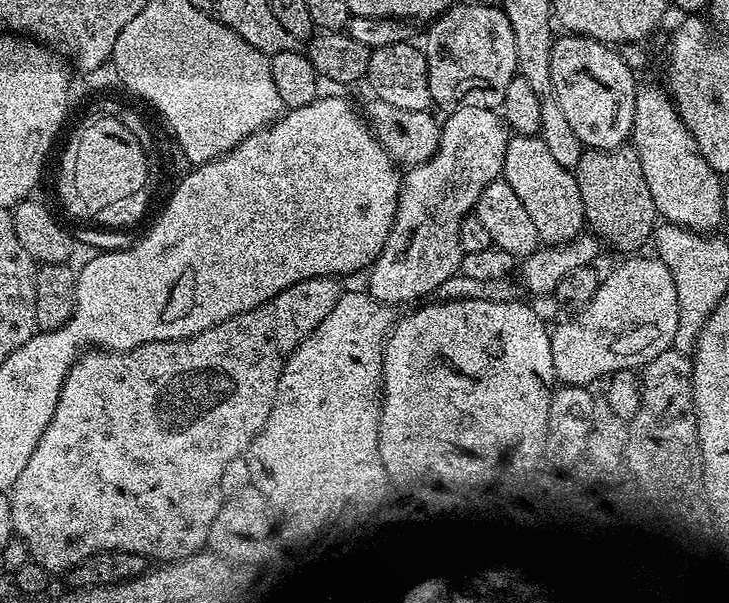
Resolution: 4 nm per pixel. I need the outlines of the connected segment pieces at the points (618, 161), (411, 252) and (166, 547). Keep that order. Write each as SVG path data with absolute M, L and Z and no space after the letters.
M585 148L574 175L582 194L587 227L605 245L613 244L618 251L632 254L643 249L640 247L647 240L649 243L653 239L658 213L654 198L650 198L650 186L646 184L646 174L642 172L642 162L635 148Z
M462 104L445 116L448 117L442 120L438 150L424 164L411 165L403 173L396 212L386 234L386 242L366 272L368 295L389 306L410 302L430 292L435 293L446 278L459 271L463 253L458 242L458 226L462 218L475 209L482 190L486 190L490 182L501 179L504 170L510 129L499 111Z
M315 276L303 280L262 302L262 306L254 306L254 310L234 314L234 318L226 318L226 322L218 322L218 326L210 326L210 330L202 330L200 334L194 334L190 338L150 342L136 345L124 352L81 352L61 382L58 400L46 430L42 430L42 438L38 438L38 446L34 446L34 454L30 454L30 462L26 462L22 474L18 474L8 496L13 533L24 541L29 557L40 563L49 574L64 574L95 552L133 552L149 561L163 562L201 551L207 545L208 531L222 503L220 483L226 462L241 455L248 443L256 437L274 404L284 361L335 306L342 291L340 284L339 279L330 276Z

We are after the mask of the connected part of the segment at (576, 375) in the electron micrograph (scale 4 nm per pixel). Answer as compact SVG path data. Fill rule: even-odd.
M644 254L625 259L628 260L625 264L618 265L609 276L605 275L594 298L590 298L588 304L577 307L573 311L576 313L569 320L564 320L557 328L551 329L554 370L561 385L579 382L588 386L593 383L591 380L603 381L624 368L643 369L645 364L658 358L658 354L676 344L679 308L678 290L672 272L655 255L640 255Z

